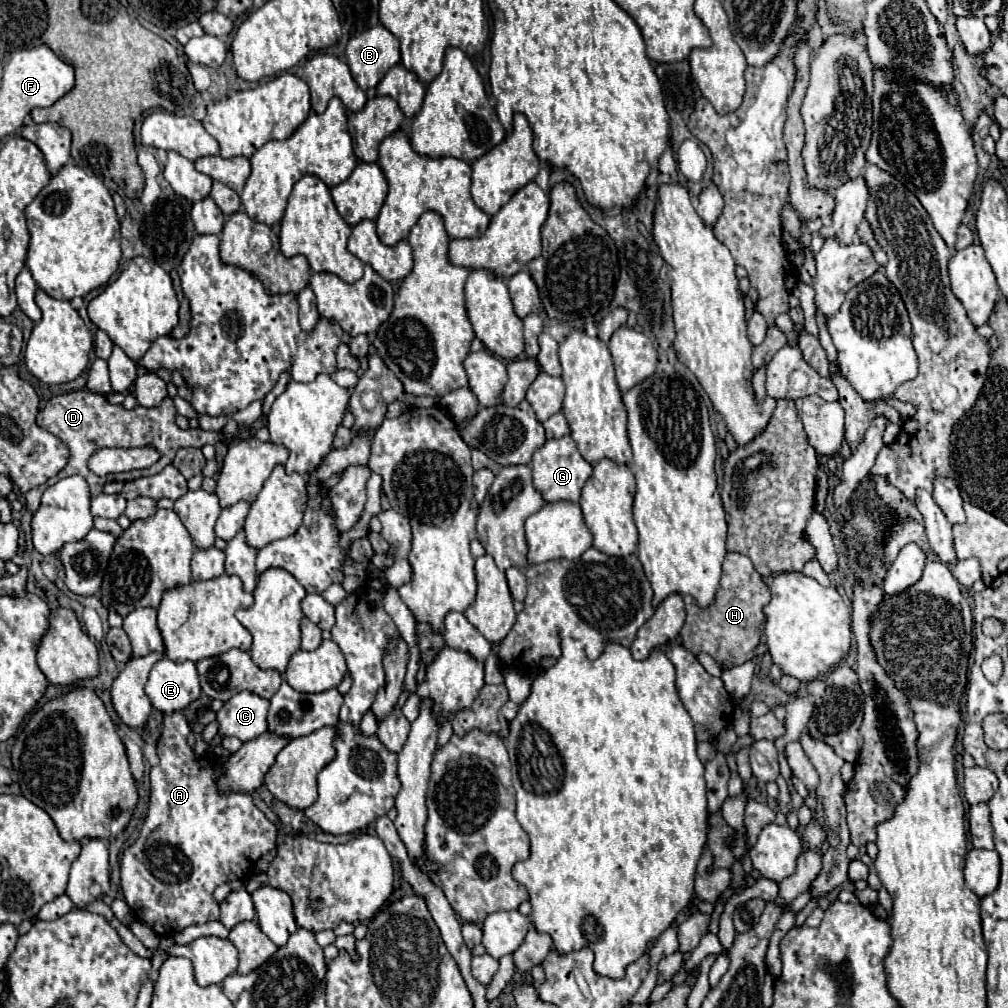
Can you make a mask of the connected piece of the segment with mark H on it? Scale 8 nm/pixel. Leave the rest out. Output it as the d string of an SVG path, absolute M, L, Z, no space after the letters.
M728 553L724 559L722 581L714 605L710 605L708 609L700 609L690 595L684 597L686 623L680 629L682 645L694 655L708 653L718 661L722 669L742 665L754 659L754 647L760 641L760 625L766 619L762 609L768 603L770 603L770 589L766 587L762 577L754 571L750 559L738 553Z

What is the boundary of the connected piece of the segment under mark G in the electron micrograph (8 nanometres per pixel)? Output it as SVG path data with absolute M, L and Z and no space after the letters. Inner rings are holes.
M564 435L562 439L550 439L546 441L532 457L532 477L534 477L534 489L542 495L546 503L558 503L558 501L578 501L582 487L586 479L592 475L592 465L582 459L582 455L576 449L576 443L570 435Z

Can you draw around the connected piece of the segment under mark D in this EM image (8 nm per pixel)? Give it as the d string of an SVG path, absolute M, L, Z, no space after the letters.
M82 389L82 391L72 391L72 393L64 393L64 395L58 395L58 397L52 397L44 409L38 413L36 417L36 423L38 427L46 429L48 433L56 435L58 439L62 439L70 451L70 459L66 463L66 467L52 479L48 479L44 485L38 485L34 489L30 489L26 493L26 509L28 511L36 511L38 505L40 505L40 497L44 493L46 487L54 485L58 479L64 479L64 477L70 477L70 475L80 475L86 479L86 483L90 485L90 495L96 497L100 491L102 491L102 477L94 475L90 469L88 469L88 459L92 457L92 453L96 453L98 449L102 447L142 447L142 445L154 445L158 447L162 459L152 467L152 469L146 469L146 471L130 471L130 473L122 473L122 475L110 475L108 479L110 481L132 481L132 479L138 479L138 477L146 477L146 475L156 475L160 473L166 465L172 463L174 455L178 449L182 447L204 447L204 445L216 445L218 441L226 443L226 445L234 445L238 441L244 441L244 439L250 439L254 437L254 433L264 427L264 417L258 417L252 425L238 425L238 433L232 437L232 439L226 439L224 437L224 431L204 431L204 429L180 429L176 425L176 407L172 403L170 397L166 397L158 407L154 409L146 409L146 407L136 407L132 411L124 409L122 405L112 405L104 395L98 395L98 393L92 393L88 389Z

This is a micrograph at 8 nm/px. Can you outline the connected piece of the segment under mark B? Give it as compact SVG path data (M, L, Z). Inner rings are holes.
M382 25L372 27L372 29L368 29L368 31L360 33L358 37L352 37L348 41L348 45L346 45L346 63L352 71L354 81L360 85L360 89L362 91L372 91L382 81L382 77L388 73L388 69L392 69L394 65L400 63L400 43Z

